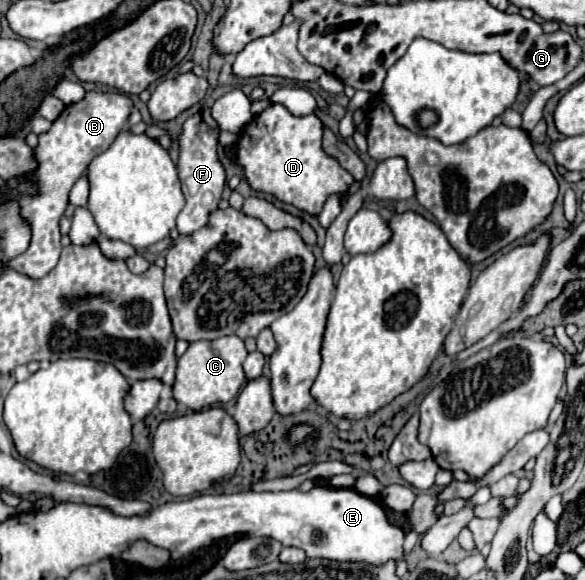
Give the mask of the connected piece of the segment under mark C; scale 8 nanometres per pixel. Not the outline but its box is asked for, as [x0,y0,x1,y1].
[173,335,247,411]

